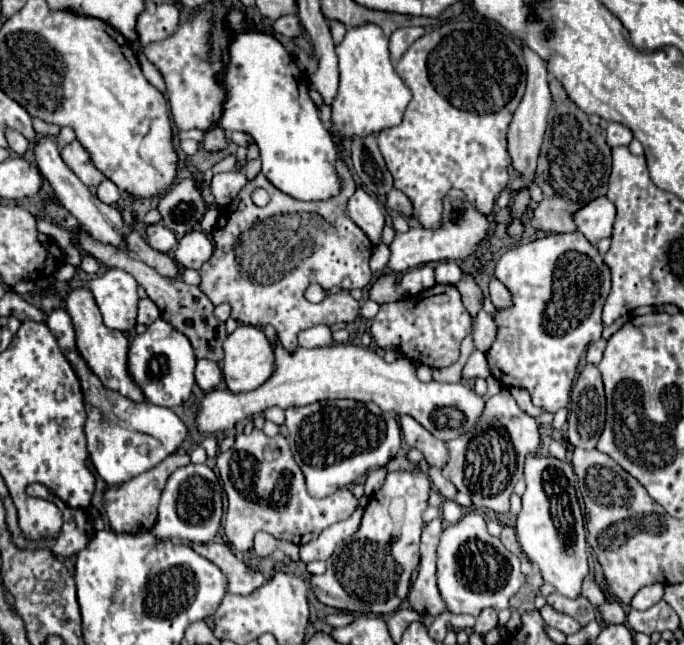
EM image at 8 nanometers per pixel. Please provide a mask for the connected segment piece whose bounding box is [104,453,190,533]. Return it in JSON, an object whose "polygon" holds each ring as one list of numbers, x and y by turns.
{"polygon":[[172,453,168,455,158,467,130,479,128,483,122,483,118,487,110,487,104,493,104,501,106,501,106,517,110,521,112,531,116,533,138,533,144,529,148,531,152,527,152,523,156,523,156,509,158,509,158,501,160,501,160,493,166,485,166,479,182,465,190,463,190,455,188,453]]}

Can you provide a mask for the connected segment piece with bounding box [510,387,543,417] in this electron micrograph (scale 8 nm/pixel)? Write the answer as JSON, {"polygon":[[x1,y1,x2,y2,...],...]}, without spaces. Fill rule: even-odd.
{"polygon":[[511,387,510,392,513,398,516,400,520,409,528,413,533,417,537,417,543,413,540,407,536,407,531,402,529,393,525,389,520,389,518,387]]}

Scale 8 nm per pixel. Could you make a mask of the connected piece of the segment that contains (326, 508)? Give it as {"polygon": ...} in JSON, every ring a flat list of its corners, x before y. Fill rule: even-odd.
{"polygon":[[254,429,250,435,238,433,234,447,226,453,218,453,216,467,228,497,224,533,228,543,242,553,254,547,254,535,258,531,296,545,310,543,326,527,348,519,358,507,350,489,340,489,324,499,310,497,288,441,282,435,266,437,262,429]]}

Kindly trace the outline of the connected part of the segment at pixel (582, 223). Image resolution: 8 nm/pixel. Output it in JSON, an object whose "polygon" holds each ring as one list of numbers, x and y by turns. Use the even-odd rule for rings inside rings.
{"polygon":[[600,197,600,199,588,203,588,207,582,207,582,209,574,215,574,221,576,221,576,225,578,225,578,231,580,231,592,245,596,245,600,239,612,235,614,217,616,217,614,205,612,205,606,197]]}

